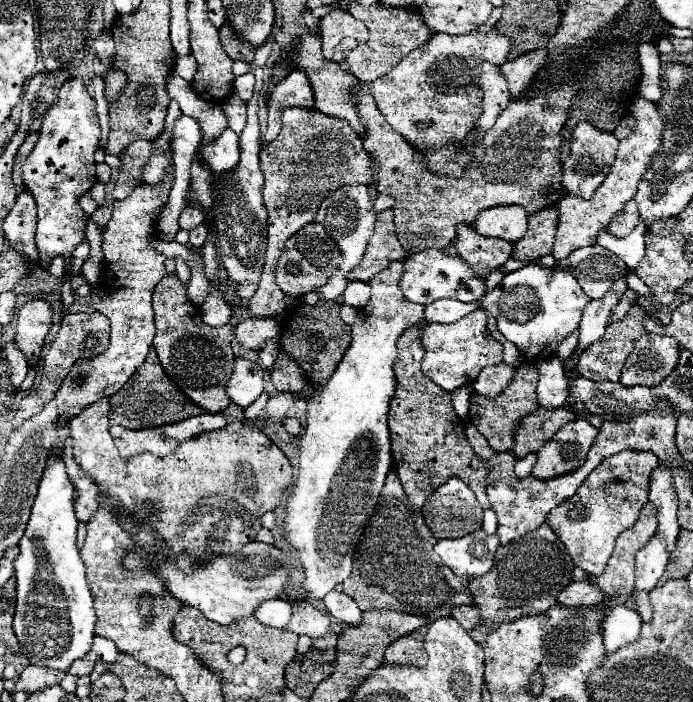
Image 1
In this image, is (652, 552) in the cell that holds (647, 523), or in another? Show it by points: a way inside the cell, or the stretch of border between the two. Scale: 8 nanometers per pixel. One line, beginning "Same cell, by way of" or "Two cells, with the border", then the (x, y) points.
Two cells, with the border (622, 598), (628, 595), (629, 591), (633, 590), (636, 554), (655, 535)

